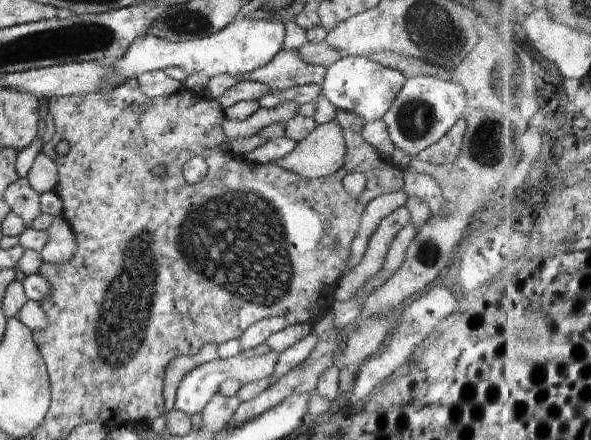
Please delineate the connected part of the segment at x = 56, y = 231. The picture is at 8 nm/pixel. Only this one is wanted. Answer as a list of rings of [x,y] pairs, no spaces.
[[[63,215],[56,216],[46,232],[49,240],[40,252],[45,264],[63,264],[71,260],[77,252],[77,242],[70,224]]]

